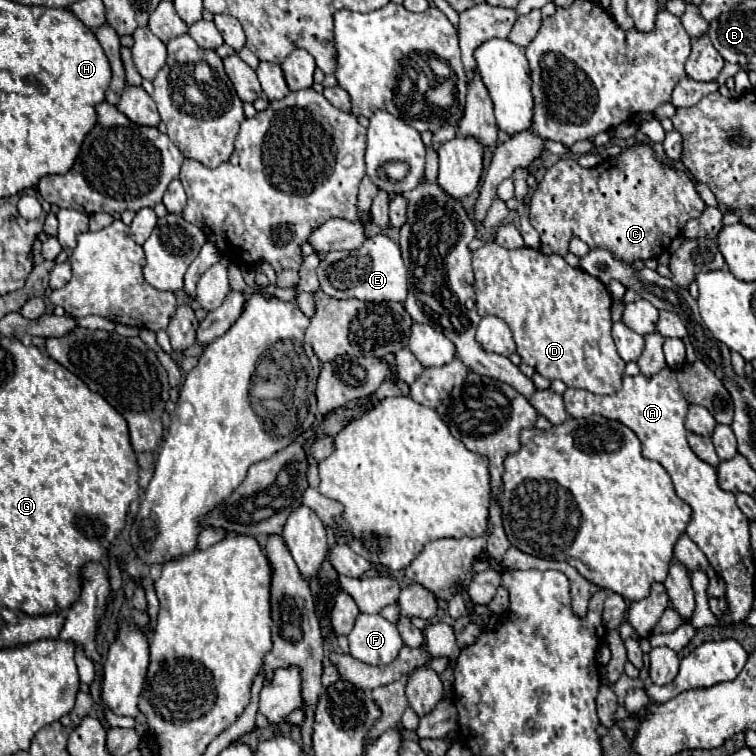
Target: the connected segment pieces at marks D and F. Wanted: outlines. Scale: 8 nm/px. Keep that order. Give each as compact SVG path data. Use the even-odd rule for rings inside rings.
M495 241L485 243L473 253L473 273L479 315L495 315L511 327L517 341L517 353L523 363L535 367L535 371L547 379L559 379L567 387L585 389L595 395L613 395L621 389L625 361L619 357L611 337L613 299L599 279L591 277L583 269L567 265L567 261L559 255L545 255L543 251L531 247L509 251Z
M361 613L347 637L351 657L367 665L389 665L403 647L397 627L379 613Z

